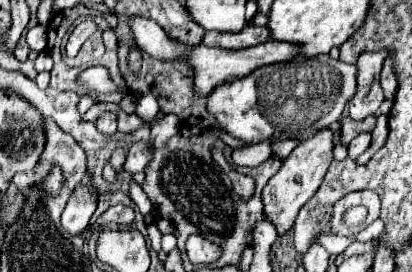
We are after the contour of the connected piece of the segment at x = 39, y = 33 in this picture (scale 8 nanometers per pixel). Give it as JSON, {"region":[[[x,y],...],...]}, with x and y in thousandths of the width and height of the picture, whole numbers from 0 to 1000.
{"region":[[[92,88],[75,103],[63,129],[63,151],[75,184],[107,188],[114,165],[114,99]]]}

